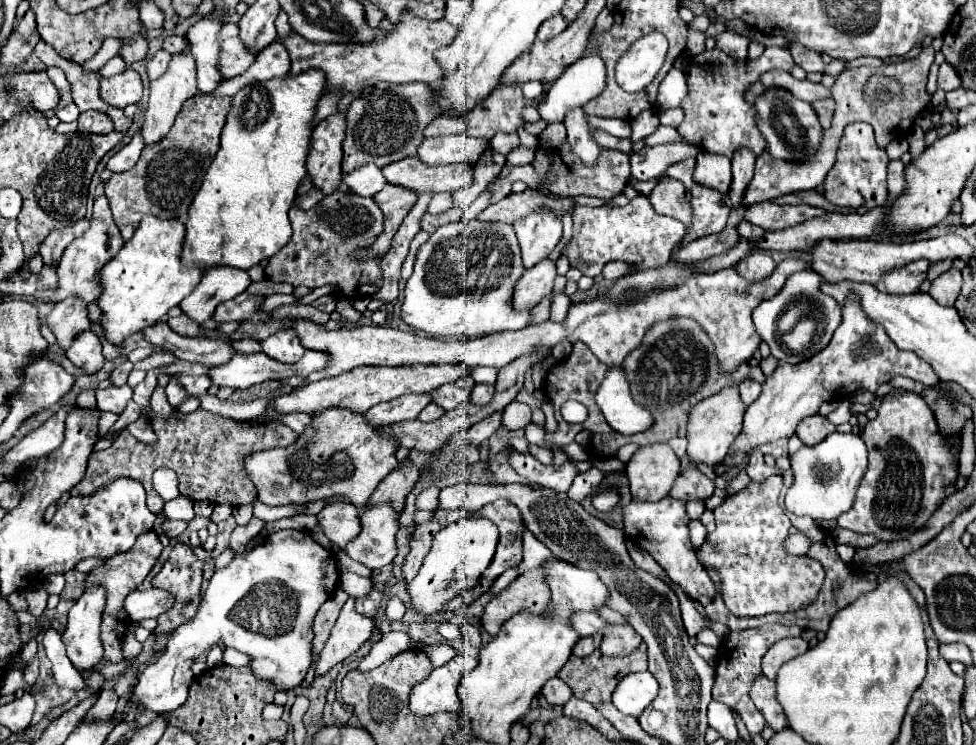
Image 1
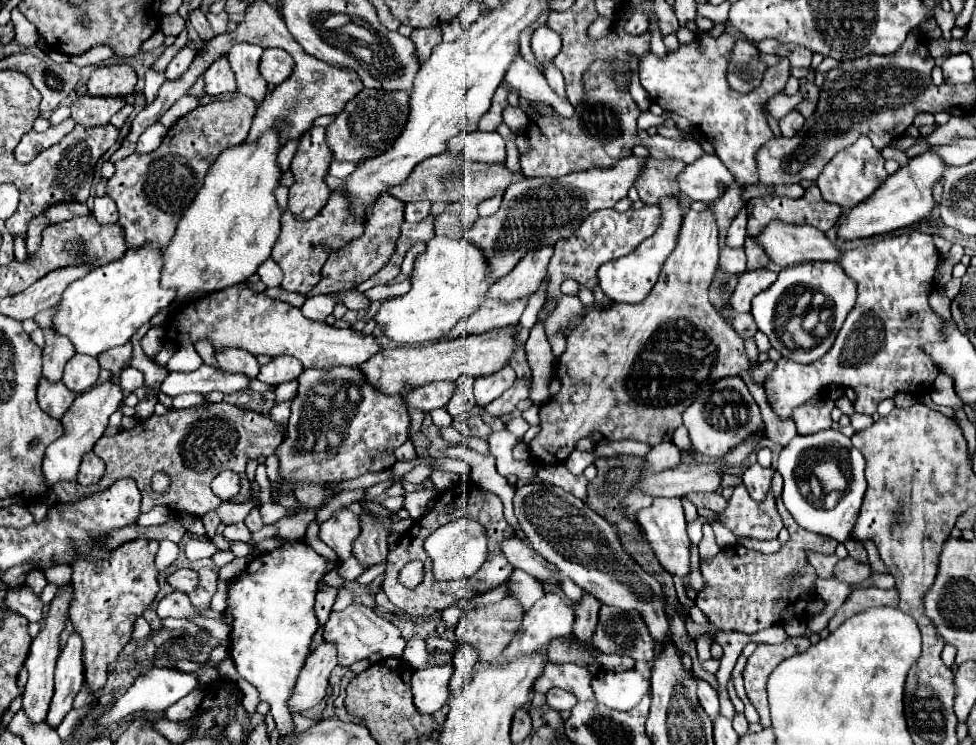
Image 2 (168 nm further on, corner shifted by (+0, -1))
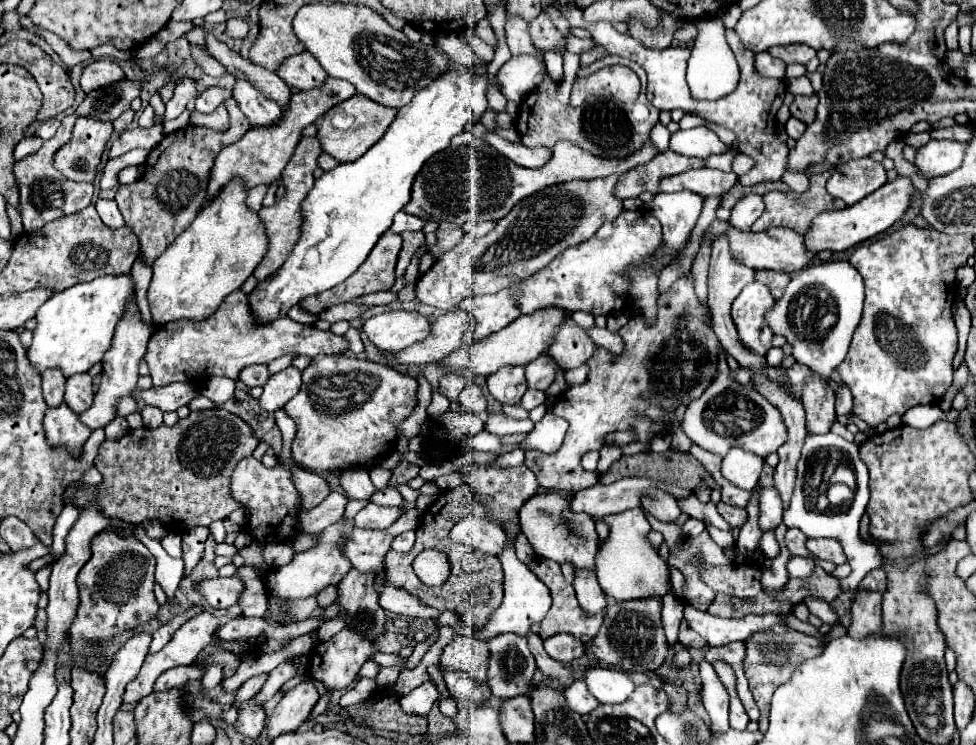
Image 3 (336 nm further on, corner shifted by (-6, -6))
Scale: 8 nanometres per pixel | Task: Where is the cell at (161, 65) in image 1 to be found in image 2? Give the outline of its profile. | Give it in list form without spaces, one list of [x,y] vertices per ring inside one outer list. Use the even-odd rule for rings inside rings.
[[[149,69],[149,71],[145,73],[145,89],[143,89],[143,93],[145,93],[147,103],[151,103],[151,101],[157,97],[157,91],[159,91],[159,87],[163,85],[163,81],[165,81],[165,73],[163,73],[163,71]]]

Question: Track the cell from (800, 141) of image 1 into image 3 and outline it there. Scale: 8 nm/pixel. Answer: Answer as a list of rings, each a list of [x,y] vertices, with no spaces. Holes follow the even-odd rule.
[[[789,118],[787,124],[785,124],[785,130],[787,130],[789,138],[795,138],[797,140],[805,132],[805,124],[801,120],[797,120],[797,118]]]

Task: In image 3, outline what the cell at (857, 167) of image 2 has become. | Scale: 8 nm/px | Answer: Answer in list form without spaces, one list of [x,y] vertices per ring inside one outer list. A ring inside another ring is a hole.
[[[857,158],[833,170],[833,176],[827,180],[827,192],[851,206],[881,188],[885,182],[887,174],[879,162]]]

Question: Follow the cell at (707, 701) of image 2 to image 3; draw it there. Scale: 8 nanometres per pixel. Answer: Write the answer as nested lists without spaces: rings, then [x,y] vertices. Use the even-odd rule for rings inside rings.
[[[555,634],[545,640],[545,652],[557,662],[571,662],[581,658],[585,654],[585,648],[577,642],[577,638],[573,640],[573,636]]]

